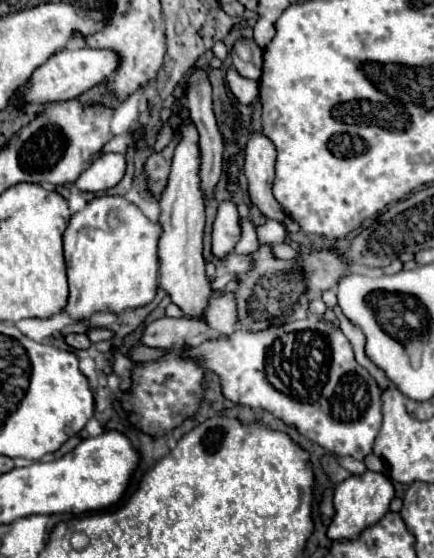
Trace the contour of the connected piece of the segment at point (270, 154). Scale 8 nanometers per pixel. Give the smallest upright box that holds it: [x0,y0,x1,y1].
[245,133,287,221]

